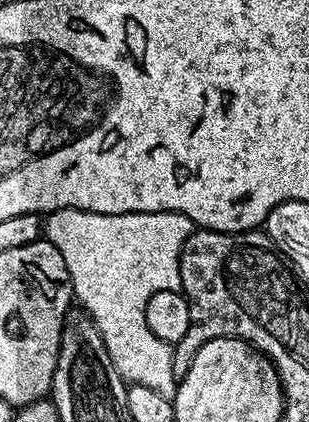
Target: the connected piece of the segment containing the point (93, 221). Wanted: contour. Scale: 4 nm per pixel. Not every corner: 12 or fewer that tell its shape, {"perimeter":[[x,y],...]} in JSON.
{"perimeter":[[62,208],[43,234],[119,376],[171,400],[174,347],[145,318],[163,218]]}

